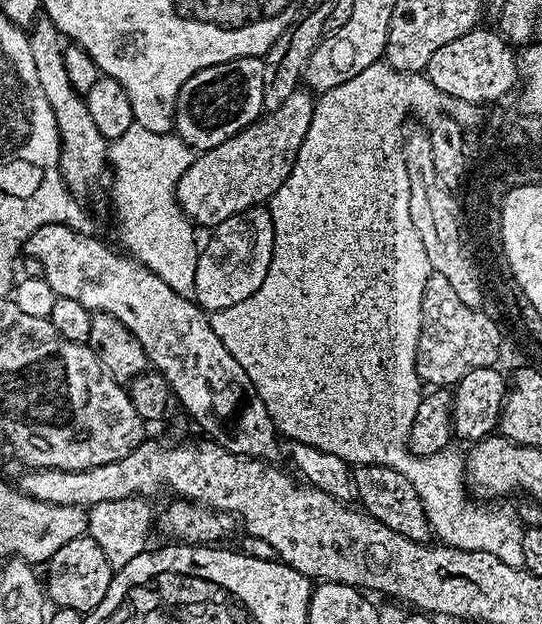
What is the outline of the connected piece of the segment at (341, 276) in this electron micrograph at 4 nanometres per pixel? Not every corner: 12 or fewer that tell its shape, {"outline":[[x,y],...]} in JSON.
{"outline":[[320,93],[259,290],[210,315],[282,437],[415,486],[442,545],[524,568],[467,460],[409,451],[423,290],[405,119]]}

